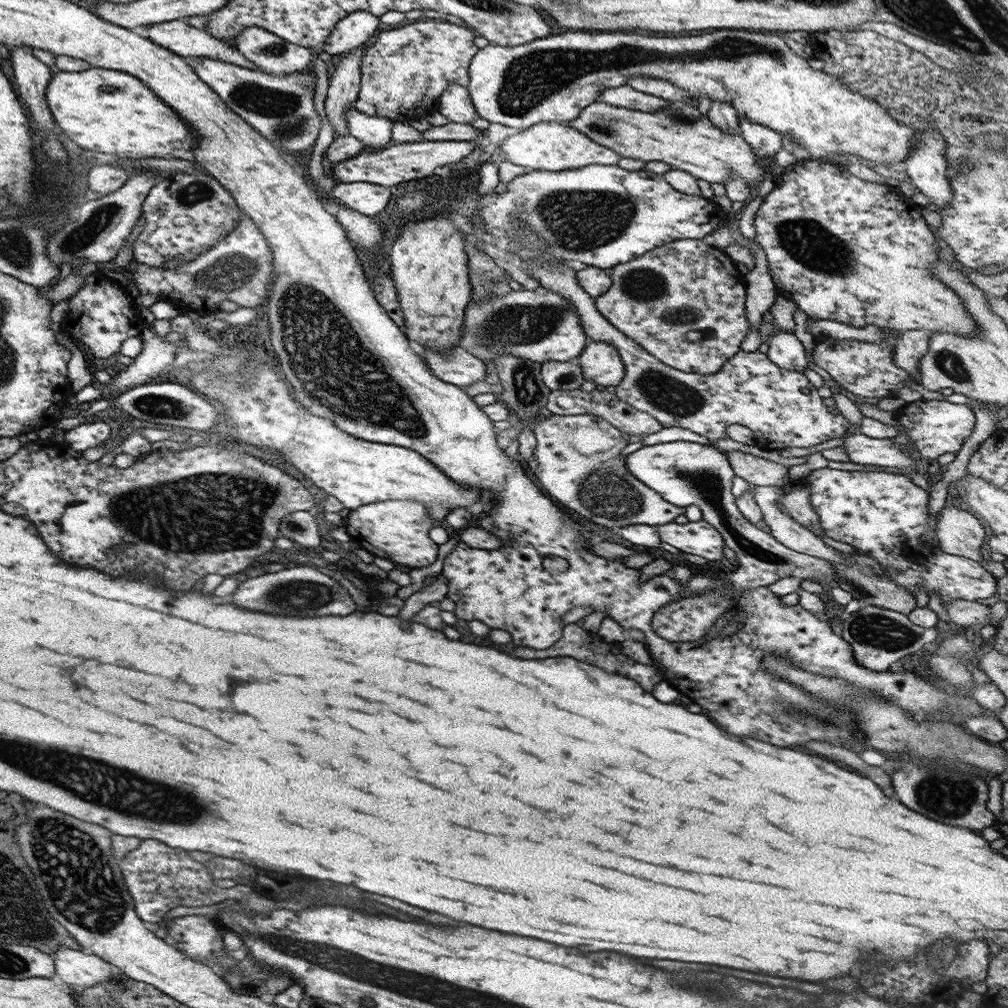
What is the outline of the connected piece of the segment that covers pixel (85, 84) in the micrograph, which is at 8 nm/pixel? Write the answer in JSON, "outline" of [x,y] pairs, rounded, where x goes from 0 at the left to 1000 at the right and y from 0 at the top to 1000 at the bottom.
{"outline":[[[88,66],[80,71],[57,70],[47,82],[45,99],[52,119],[78,147],[104,153],[168,153],[174,147],[188,149],[189,131],[146,85],[130,73]]]}

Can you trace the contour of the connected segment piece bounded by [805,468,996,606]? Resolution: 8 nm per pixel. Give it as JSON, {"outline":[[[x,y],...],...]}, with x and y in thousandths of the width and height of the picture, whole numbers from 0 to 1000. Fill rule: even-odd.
{"outline":[[[814,464],[804,468],[799,478],[803,502],[813,512],[815,530],[834,540],[840,540],[850,549],[858,550],[872,558],[879,572],[898,587],[904,587],[907,591],[910,585],[916,583],[920,592],[924,589],[930,590],[935,601],[947,595],[968,596],[987,590],[988,573],[975,564],[974,560],[961,554],[939,550],[932,545],[928,535],[931,508],[922,508],[921,488],[909,482],[903,474],[876,467],[838,468]]]}

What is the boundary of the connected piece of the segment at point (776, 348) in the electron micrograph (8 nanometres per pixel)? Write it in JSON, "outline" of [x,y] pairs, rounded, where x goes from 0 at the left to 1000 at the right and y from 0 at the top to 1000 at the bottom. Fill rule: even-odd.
{"outline":[[[786,328],[767,331],[760,341],[762,342],[760,353],[769,363],[794,370],[800,365],[797,343]]]}

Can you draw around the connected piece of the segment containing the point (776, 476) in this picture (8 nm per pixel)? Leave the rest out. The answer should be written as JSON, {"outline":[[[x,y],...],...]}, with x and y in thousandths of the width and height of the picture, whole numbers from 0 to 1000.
{"outline":[[[732,446],[719,449],[720,456],[728,469],[743,481],[775,484],[783,478],[782,464],[776,461],[749,454],[749,452]]]}

